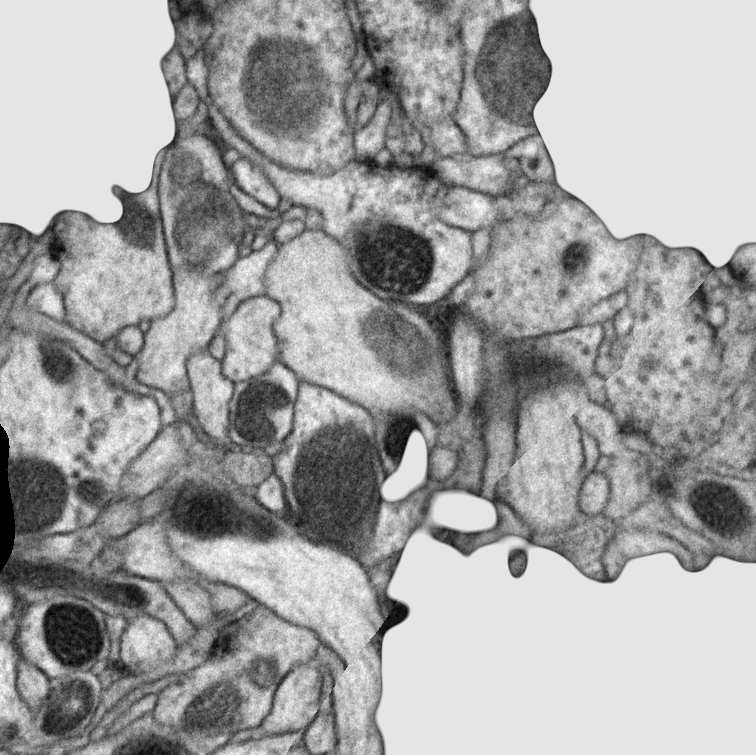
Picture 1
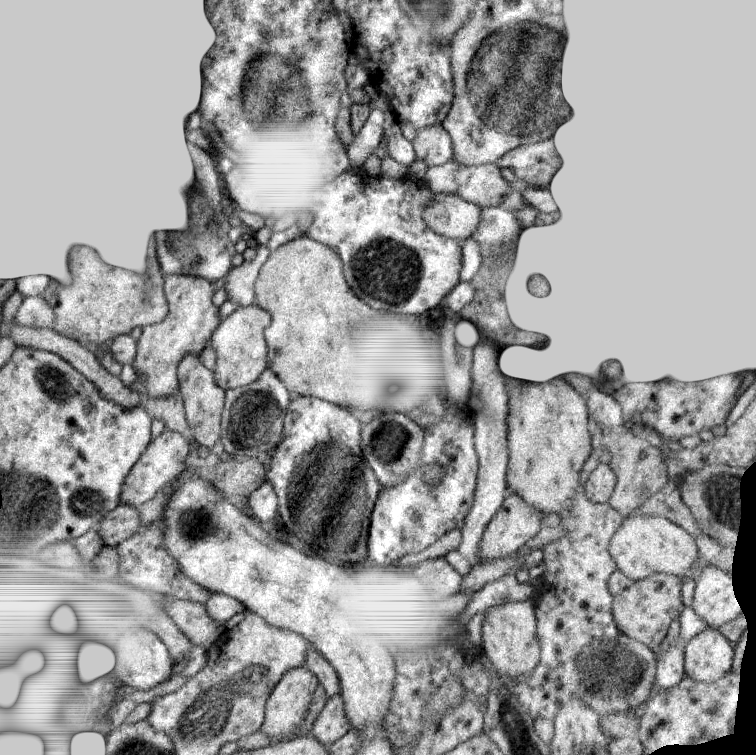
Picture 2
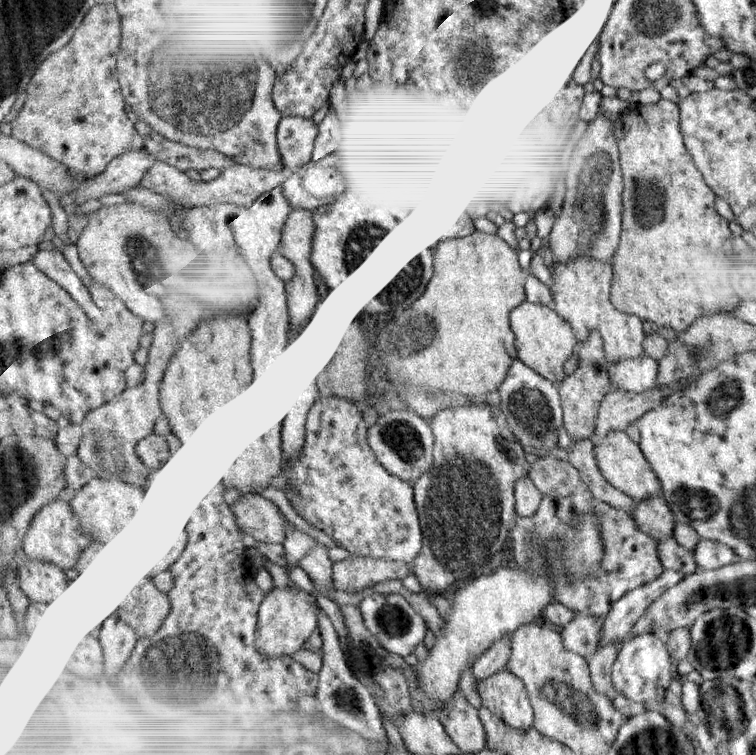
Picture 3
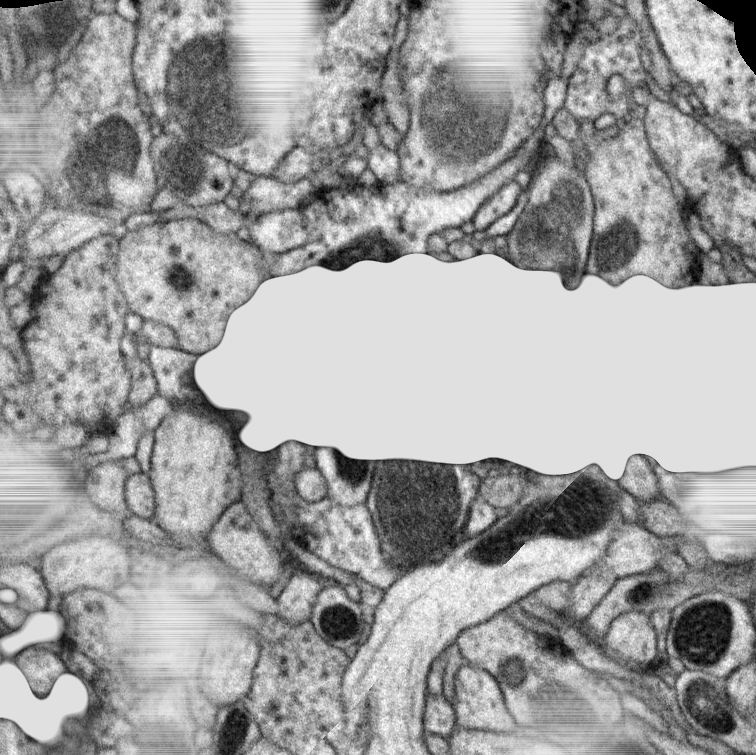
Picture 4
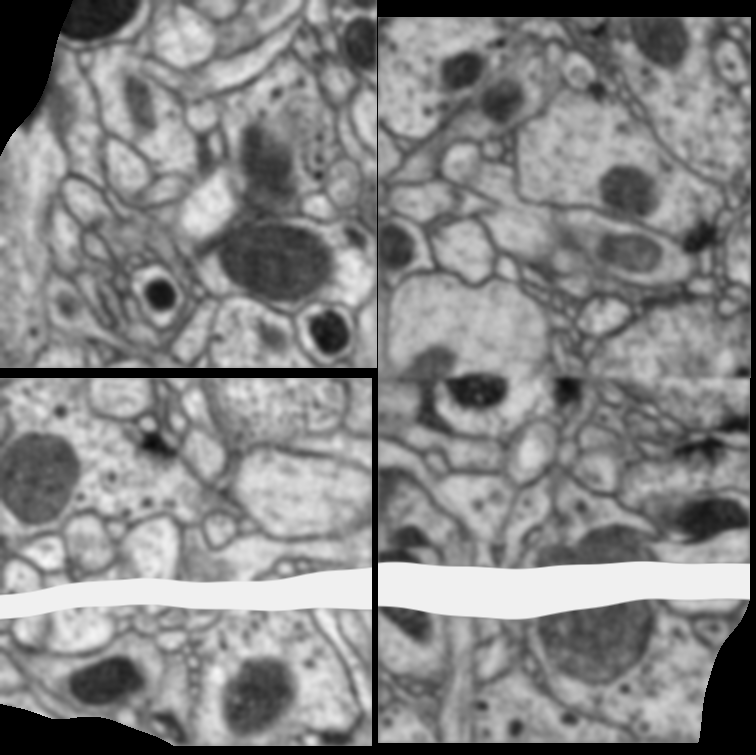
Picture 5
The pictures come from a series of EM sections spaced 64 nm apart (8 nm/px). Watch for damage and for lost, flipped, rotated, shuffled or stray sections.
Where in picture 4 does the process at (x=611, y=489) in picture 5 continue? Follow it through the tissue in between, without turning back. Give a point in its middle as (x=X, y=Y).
(x=297, y=165)

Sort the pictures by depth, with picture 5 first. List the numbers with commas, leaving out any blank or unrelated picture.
5, 3, 2, 1, 4

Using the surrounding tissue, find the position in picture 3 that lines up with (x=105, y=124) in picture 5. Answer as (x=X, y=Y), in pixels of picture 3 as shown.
(x=541, y=727)

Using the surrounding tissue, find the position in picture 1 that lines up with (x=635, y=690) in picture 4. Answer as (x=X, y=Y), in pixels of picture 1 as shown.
(x=140, y=691)

